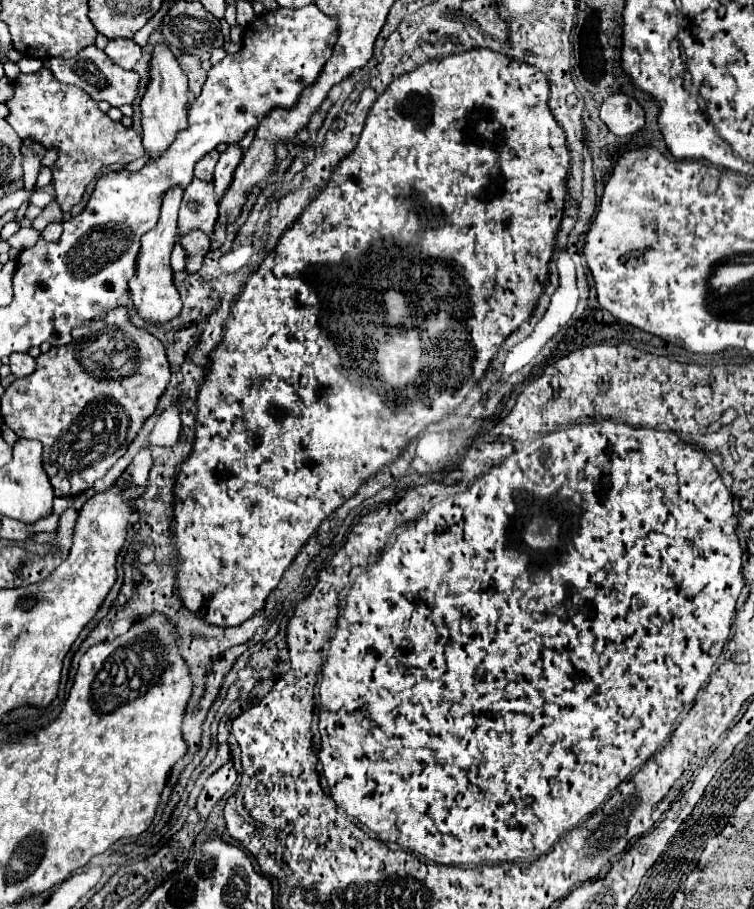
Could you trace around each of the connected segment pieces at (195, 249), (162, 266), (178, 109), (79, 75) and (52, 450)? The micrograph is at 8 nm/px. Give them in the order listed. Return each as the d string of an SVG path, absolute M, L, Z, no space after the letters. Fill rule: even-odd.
M192 231L178 239L186 249L186 273L196 273L202 267L204 255L210 251L210 237L200 231Z
M170 189L166 193L166 199L162 203L162 213L158 219L158 225L142 235L142 247L138 253L138 265L136 265L136 275L128 283L128 291L134 303L136 313L148 321L148 323L166 323L174 317L178 317L182 309L180 295L174 287L172 281L172 269L170 269L170 253L176 243L176 221L178 221L178 205L182 199L182 189Z
M158 45L152 53L150 61L150 83L142 97L140 111L142 111L142 143L146 155L150 159L160 157L176 139L176 133L186 129L188 125L188 103L192 101L188 91L188 77L180 69L176 57L168 51L166 45Z
M94 45L78 51L76 57L72 59L62 59L62 57L56 57L56 59L46 59L44 61L46 67L54 73L54 77L62 83L72 83L72 85L78 85L80 89L84 89L96 103L100 101L106 101L110 103L112 107L122 107L122 105L132 105L136 95L138 95L138 83L140 83L140 75L136 71L126 71L118 65L114 65L104 51L96 49Z
M116 307L104 319L98 319L98 321L92 321L90 325L74 329L72 335L74 335L74 341L70 345L66 345L66 347L52 347L48 353L42 353L36 359L36 371L32 375L28 375L28 377L14 379L10 383L10 387L4 391L4 395L2 395L2 417L4 417L6 425L18 437L22 437L22 439L36 439L36 441L40 441L44 445L42 465L44 465L44 471L50 477L50 483L54 487L56 497L72 497L72 495L84 493L86 489L90 489L94 485L96 479L104 477L110 471L110 467L126 453L128 445L134 441L134 437L138 435L138 431L144 425L144 421L156 411L158 399L160 399L160 395L164 393L164 389L168 387L168 381L170 381L170 367L168 367L168 359L166 359L166 353L164 353L164 345L154 335L150 335L148 331L134 327L130 323L130 319L128 319L128 309L124 309L124 307Z

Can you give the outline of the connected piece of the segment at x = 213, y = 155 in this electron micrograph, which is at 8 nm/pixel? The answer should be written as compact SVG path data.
M216 149L206 153L206 157L202 157L202 161L198 161L198 165L194 169L194 175L202 181L212 181L212 173L214 173L214 167L218 163L218 157L220 157L220 153Z

